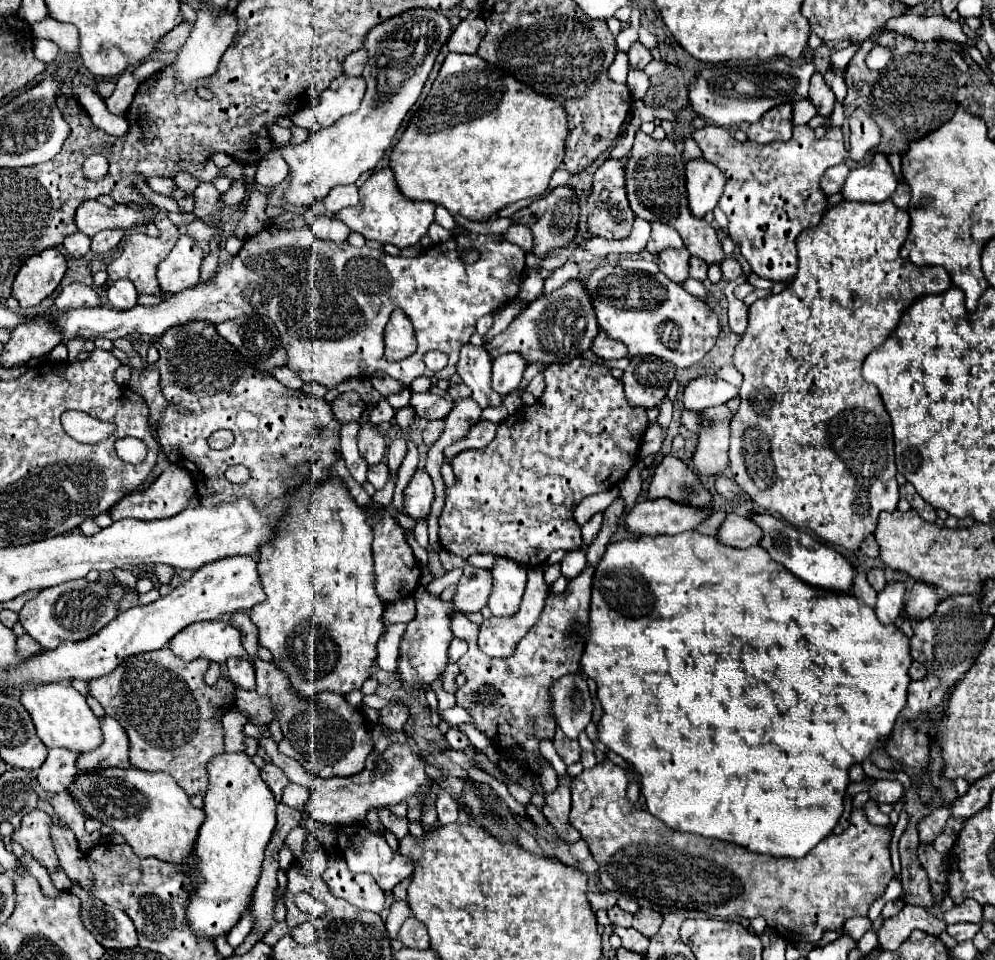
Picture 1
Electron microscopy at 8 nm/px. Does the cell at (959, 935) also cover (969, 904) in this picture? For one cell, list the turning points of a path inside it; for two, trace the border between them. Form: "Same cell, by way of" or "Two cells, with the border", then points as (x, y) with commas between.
Two cells, with the border (947, 925), (965, 922), (981, 924)

